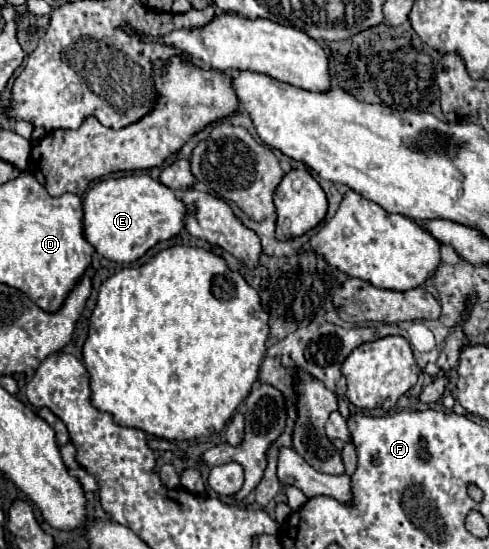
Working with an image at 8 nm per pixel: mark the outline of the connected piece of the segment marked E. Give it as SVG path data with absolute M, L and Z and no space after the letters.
M122 175L96 183L82 201L82 231L86 241L106 259L132 263L158 241L174 237L182 227L184 203L164 183L148 175Z

